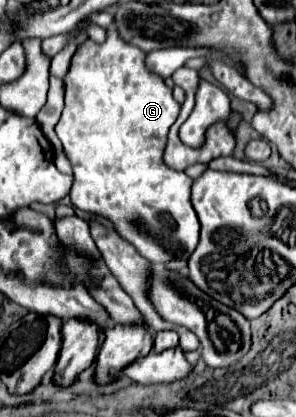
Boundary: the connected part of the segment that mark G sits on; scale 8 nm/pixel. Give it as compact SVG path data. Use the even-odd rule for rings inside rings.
M114 28L104 44L84 42L64 78L66 106L56 134L74 170L72 204L112 220L116 232L144 258L164 264L174 258L188 260L198 246L200 224L190 204L192 178L170 170L162 160L166 134L180 104L164 80L148 72L144 56L146 52L126 44Z

